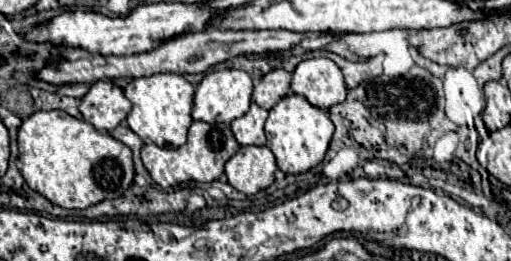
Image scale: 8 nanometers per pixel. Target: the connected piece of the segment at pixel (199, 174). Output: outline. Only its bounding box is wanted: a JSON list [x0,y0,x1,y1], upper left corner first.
[141,121,239,189]

